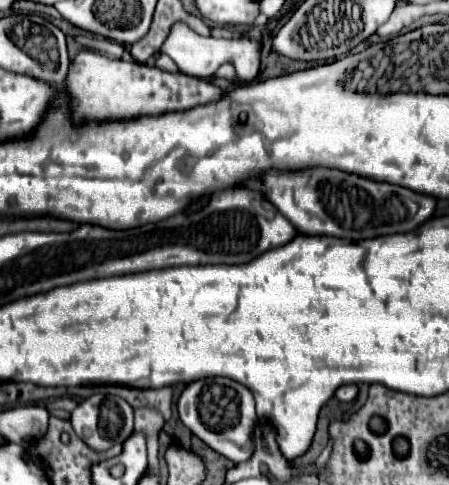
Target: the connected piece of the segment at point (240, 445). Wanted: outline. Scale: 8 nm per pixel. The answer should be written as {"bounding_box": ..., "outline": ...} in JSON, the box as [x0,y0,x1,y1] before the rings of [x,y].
{"bounding_box":[178,377,256,463],"outline":[[[212,377],[204,381],[190,383],[180,399],[178,399],[178,415],[180,421],[206,445],[210,445],[220,455],[228,457],[234,463],[242,463],[250,459],[254,451],[252,431],[256,425],[256,411],[254,411],[254,397],[252,393],[226,377]]]}

